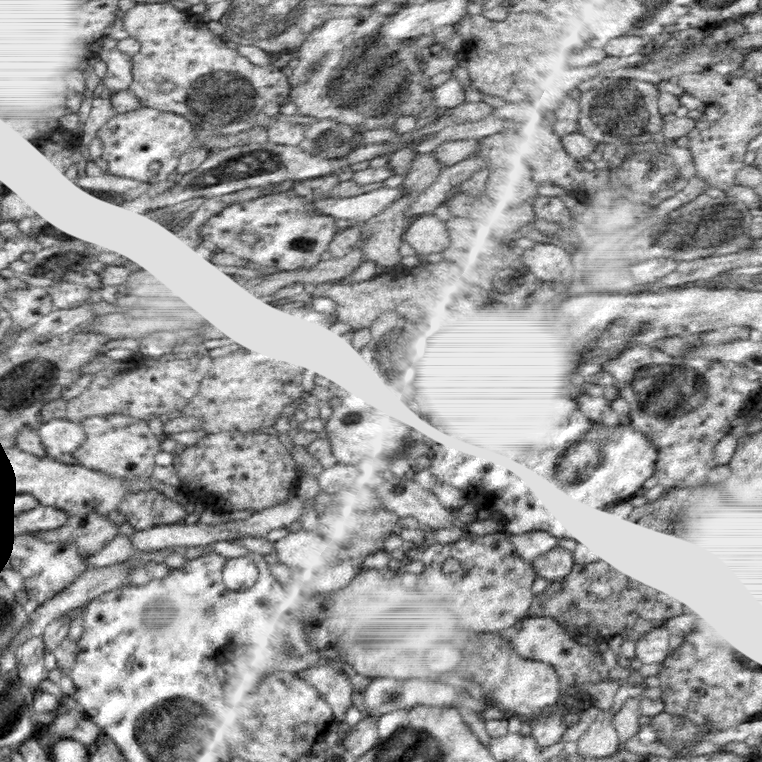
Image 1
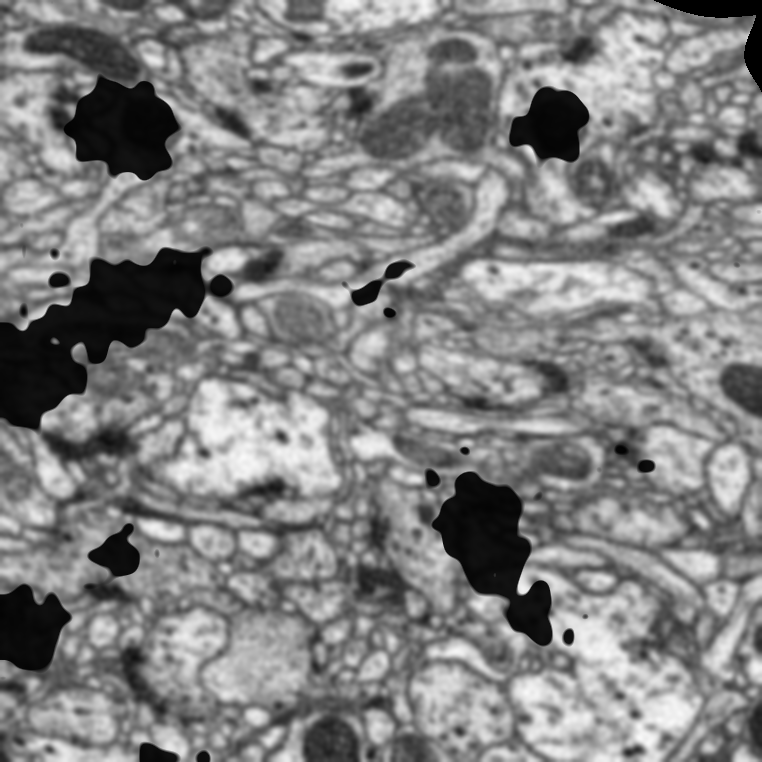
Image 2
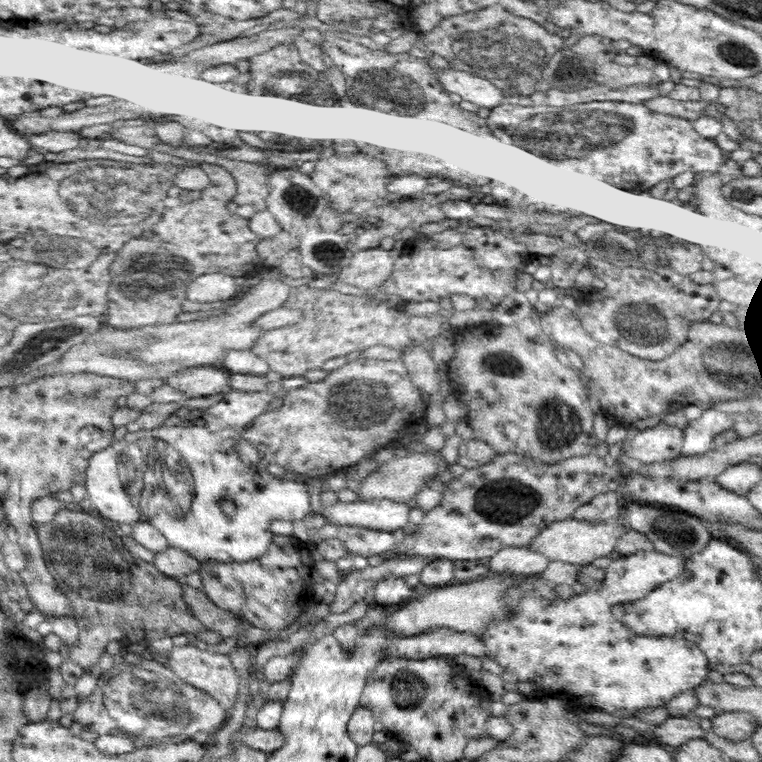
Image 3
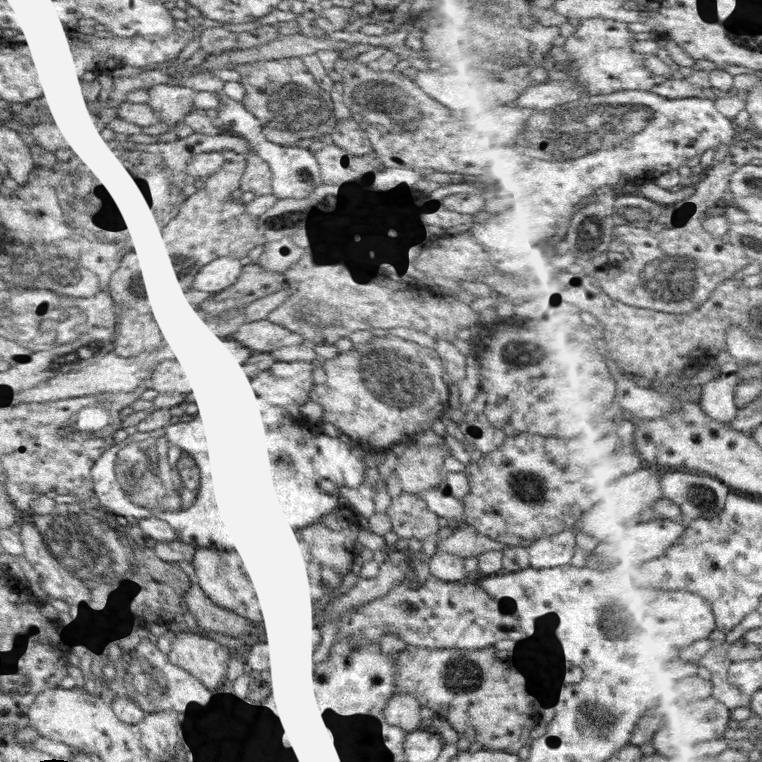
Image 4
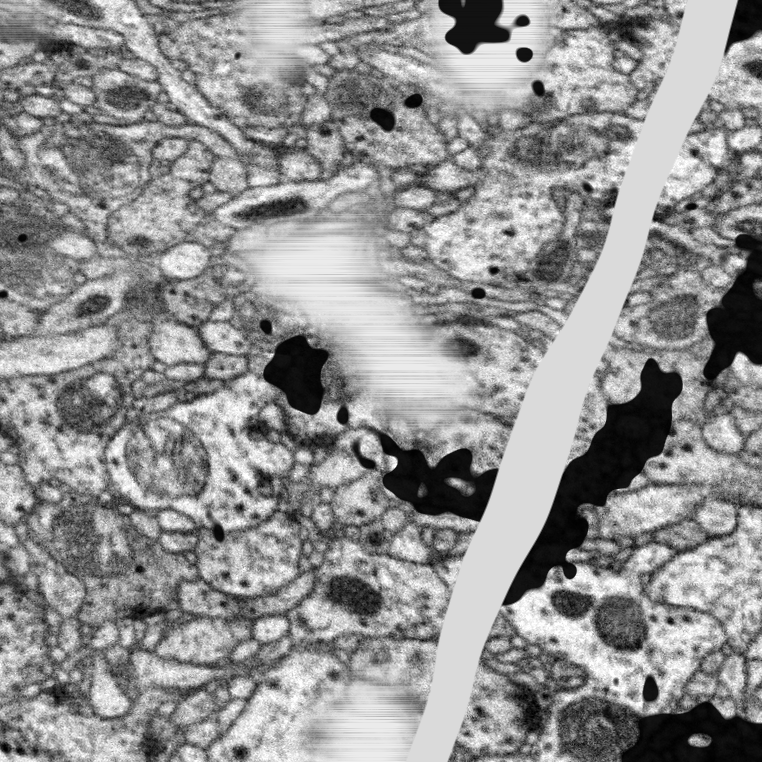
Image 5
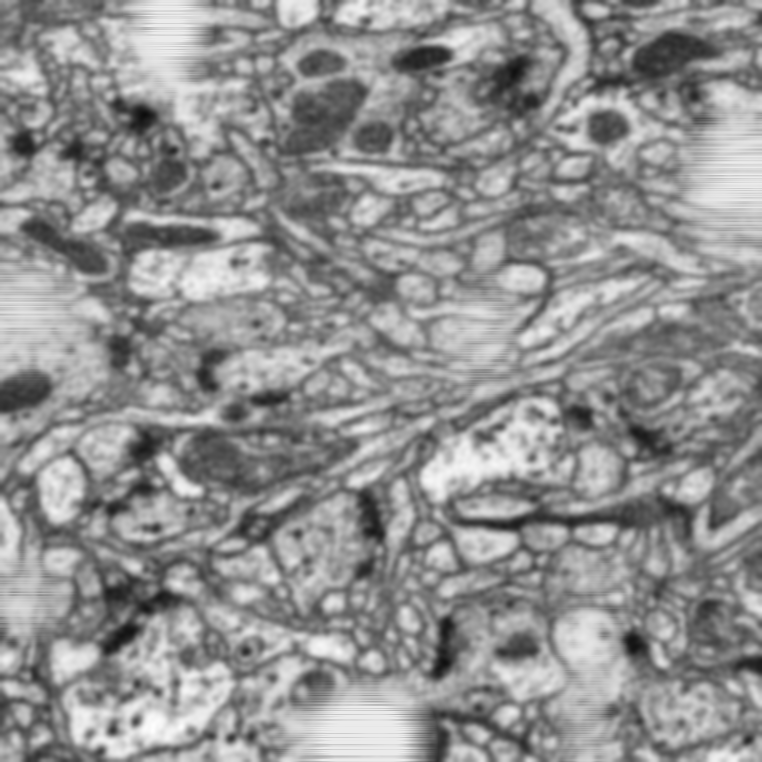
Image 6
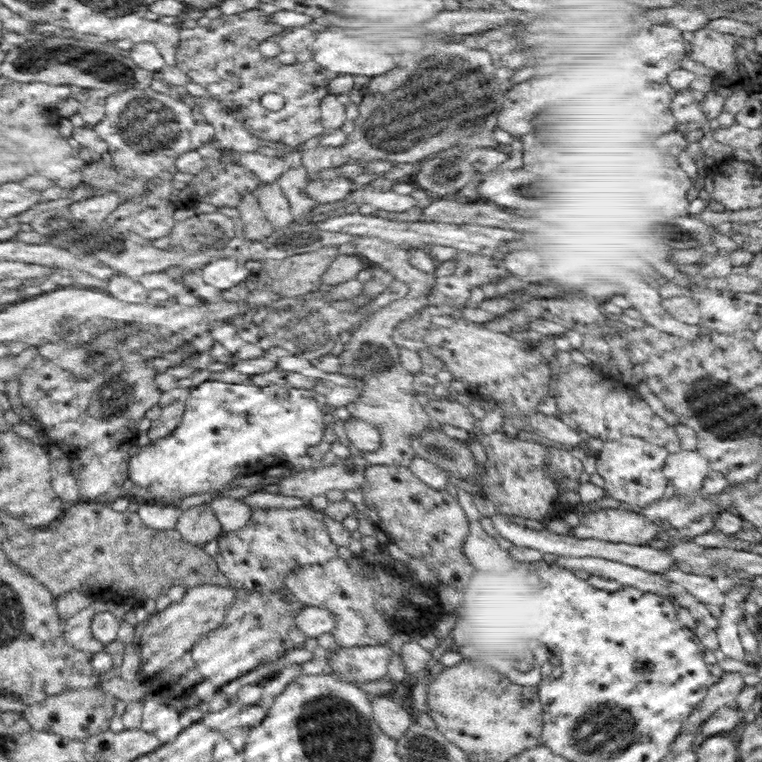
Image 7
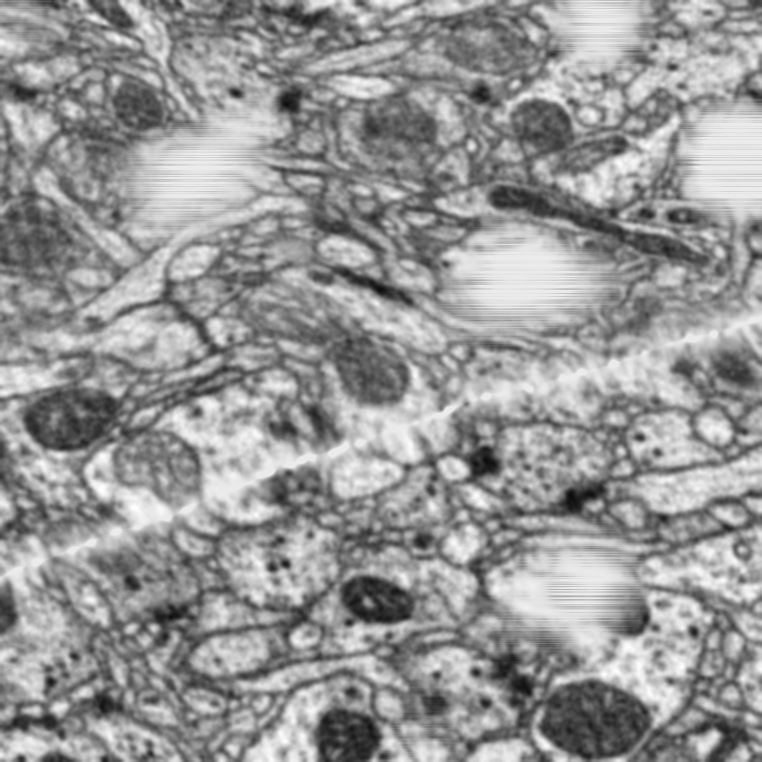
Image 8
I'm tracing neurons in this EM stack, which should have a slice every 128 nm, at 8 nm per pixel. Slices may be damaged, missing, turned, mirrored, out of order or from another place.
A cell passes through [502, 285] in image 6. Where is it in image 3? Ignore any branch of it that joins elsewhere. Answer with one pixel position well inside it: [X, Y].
[213, 288]

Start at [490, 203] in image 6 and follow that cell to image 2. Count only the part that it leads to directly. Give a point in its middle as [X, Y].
[378, 208]

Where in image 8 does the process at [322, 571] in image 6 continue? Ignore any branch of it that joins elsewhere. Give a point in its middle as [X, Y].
[421, 500]

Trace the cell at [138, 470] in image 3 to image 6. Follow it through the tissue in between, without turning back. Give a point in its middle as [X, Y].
[524, 439]

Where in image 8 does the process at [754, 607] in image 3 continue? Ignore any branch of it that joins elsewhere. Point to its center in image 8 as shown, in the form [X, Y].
[710, 567]

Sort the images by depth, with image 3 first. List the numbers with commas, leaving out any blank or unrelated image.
3, 4, 5, 8, 1, 7, 2, 6

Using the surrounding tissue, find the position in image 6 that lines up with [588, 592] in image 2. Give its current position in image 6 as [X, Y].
[176, 587]

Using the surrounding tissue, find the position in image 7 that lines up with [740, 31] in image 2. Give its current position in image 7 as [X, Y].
[760, 29]

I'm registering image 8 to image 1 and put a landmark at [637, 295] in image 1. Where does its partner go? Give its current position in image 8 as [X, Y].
[109, 315]

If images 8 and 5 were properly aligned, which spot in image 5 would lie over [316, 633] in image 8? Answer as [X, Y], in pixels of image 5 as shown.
[288, 626]

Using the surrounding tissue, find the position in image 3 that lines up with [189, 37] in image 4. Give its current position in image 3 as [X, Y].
[183, 34]

